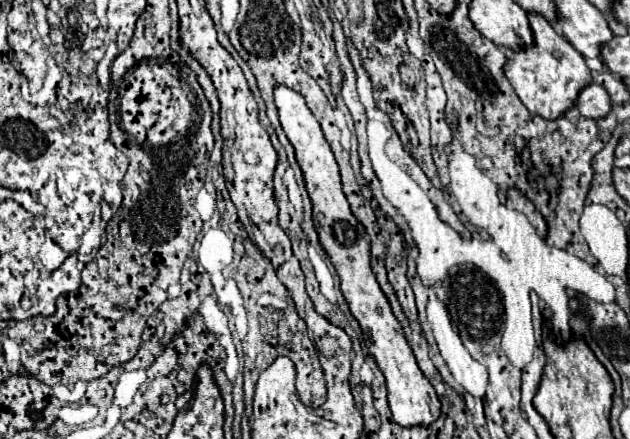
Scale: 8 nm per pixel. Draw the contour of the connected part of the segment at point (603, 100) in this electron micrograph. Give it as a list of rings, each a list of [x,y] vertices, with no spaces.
[[[588,84],[576,98],[576,110],[586,118],[604,118],[610,112],[610,96],[598,84]]]

